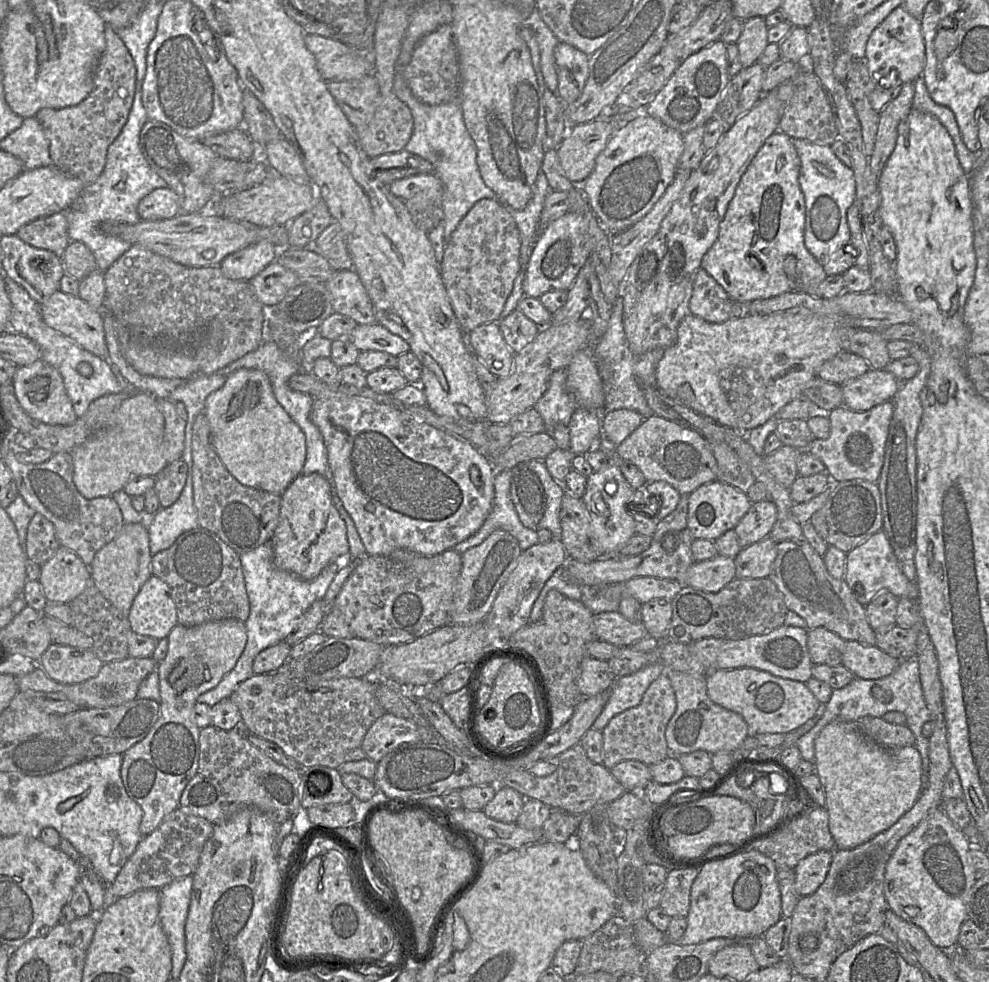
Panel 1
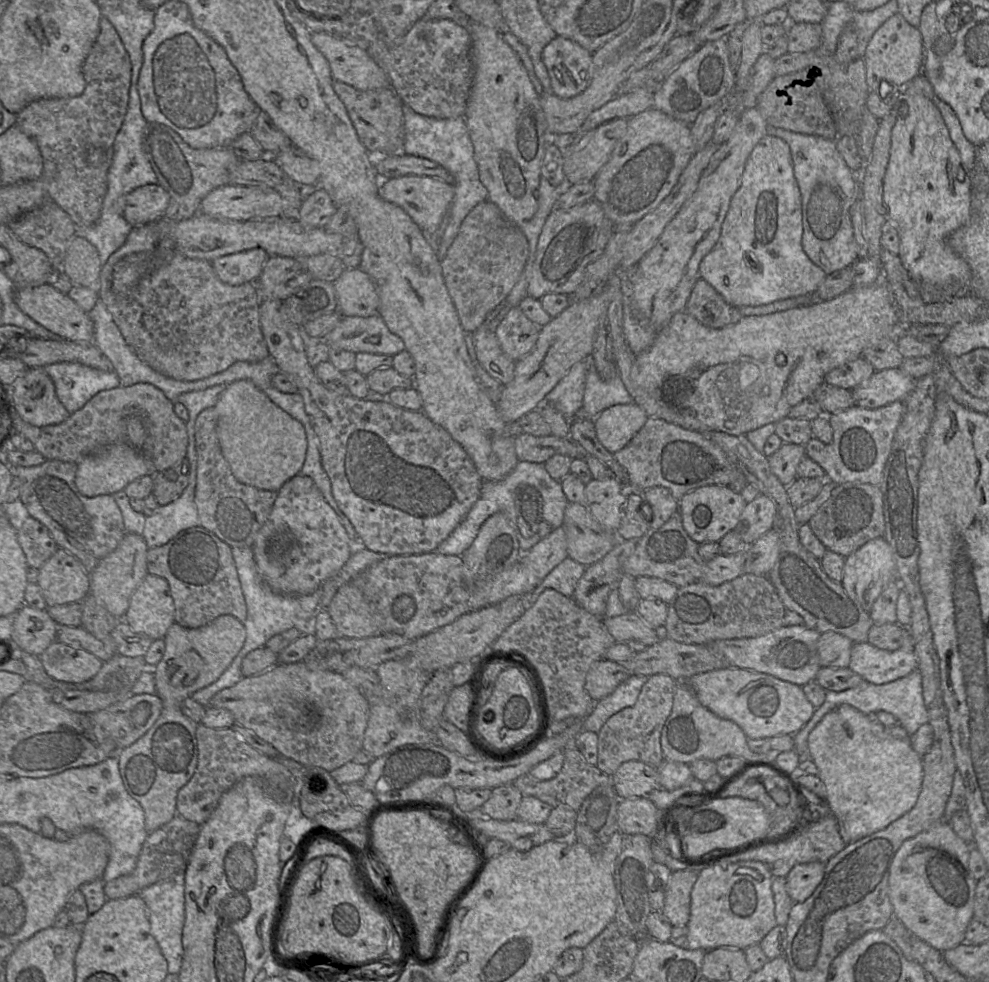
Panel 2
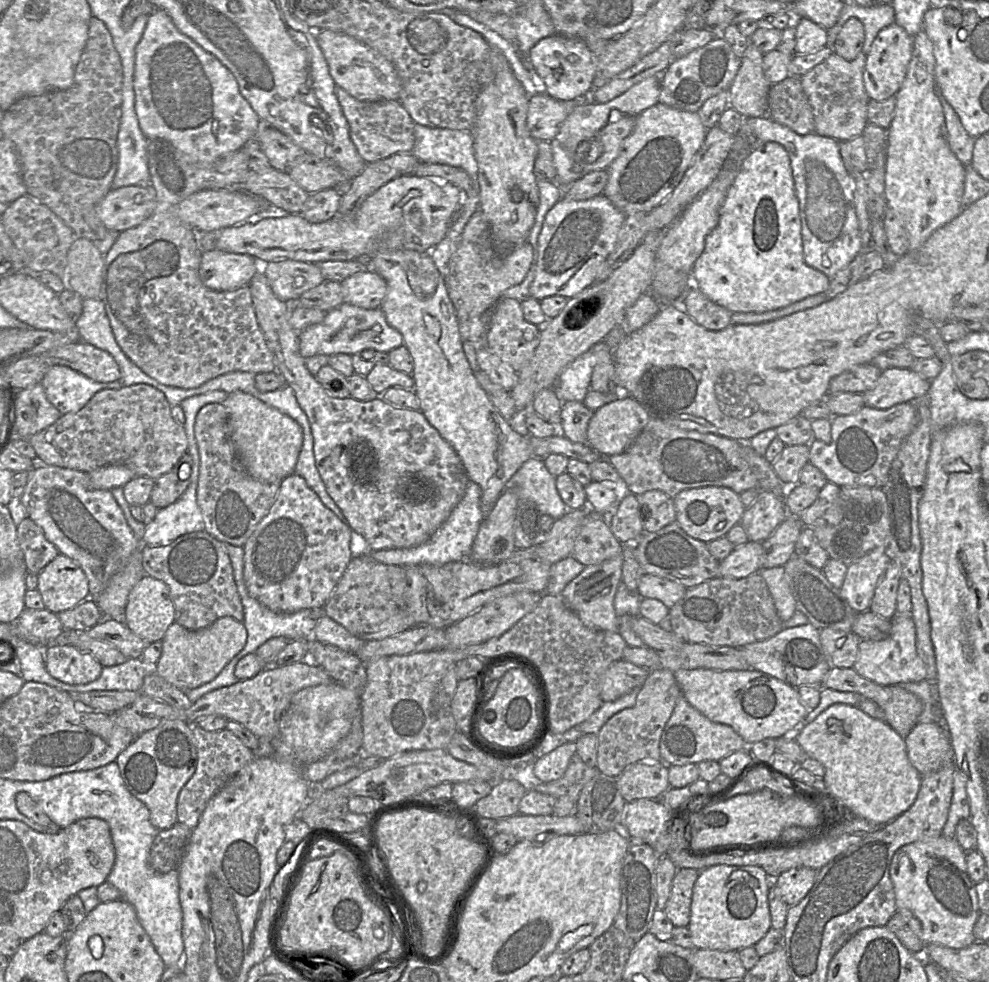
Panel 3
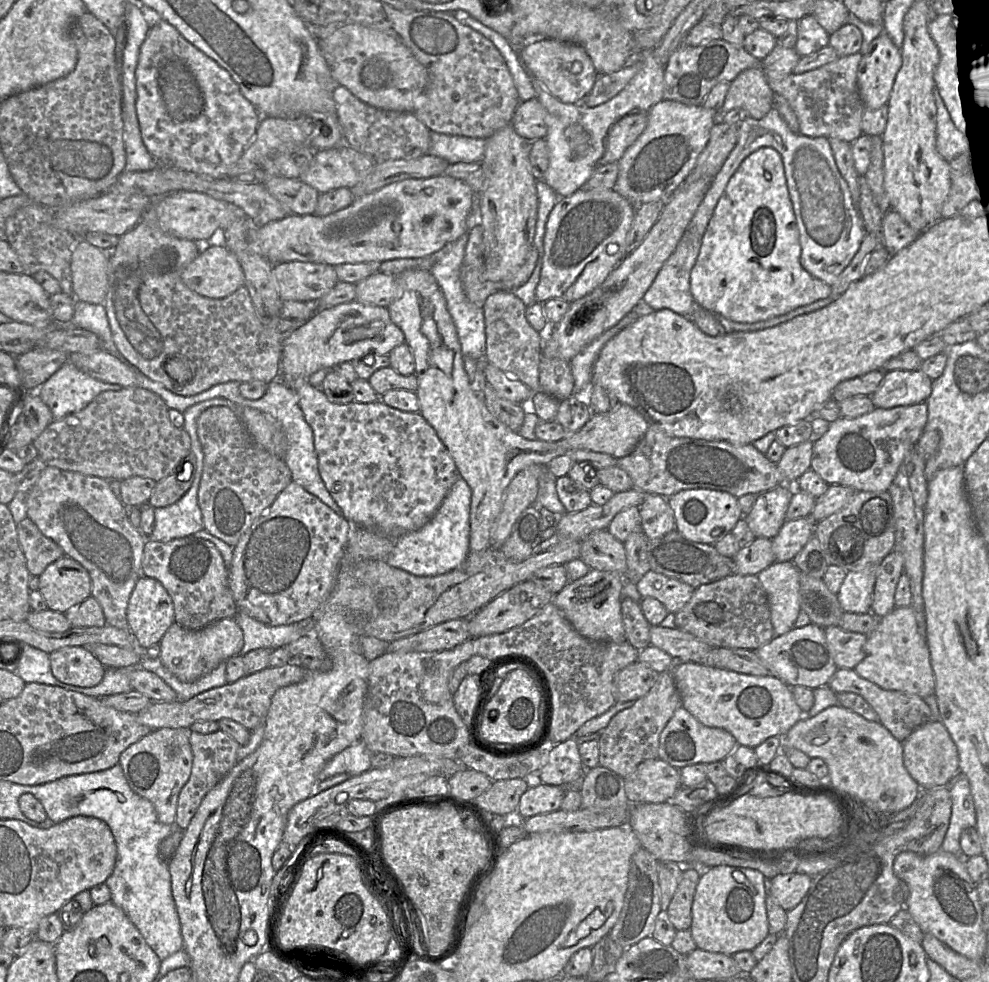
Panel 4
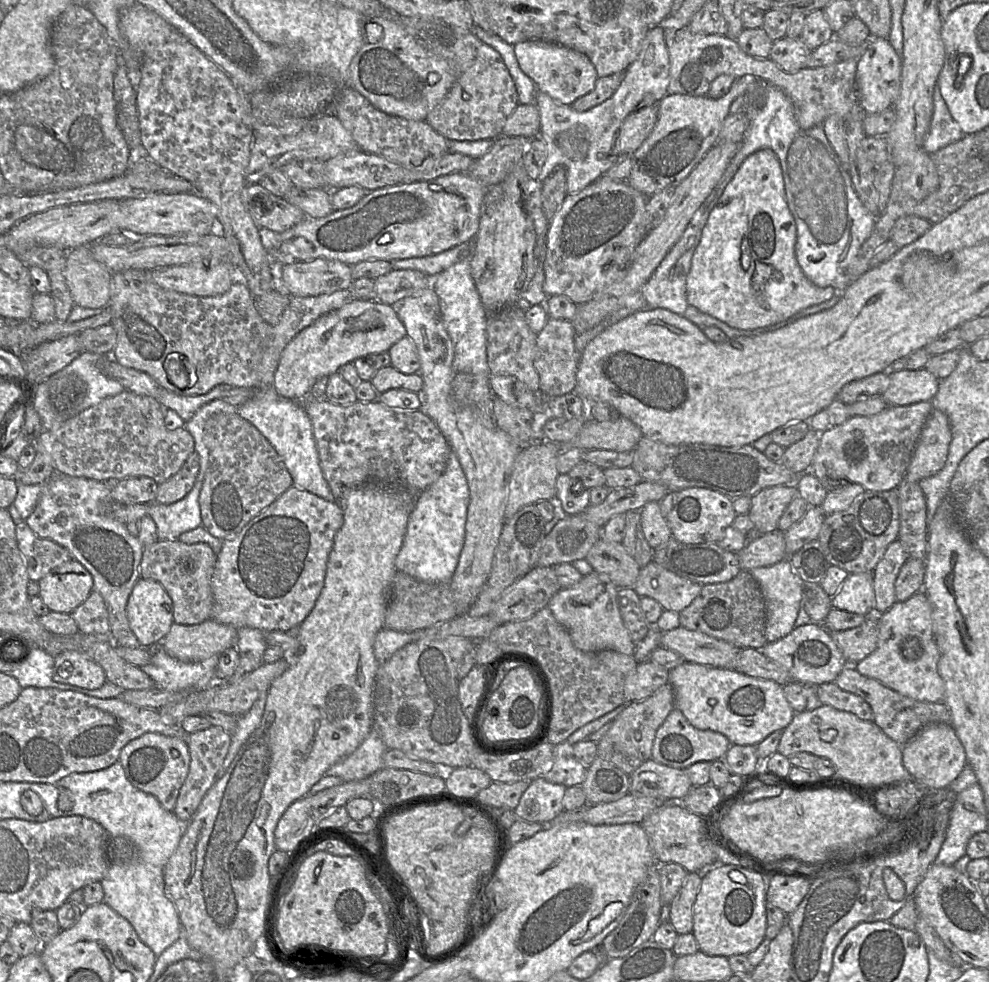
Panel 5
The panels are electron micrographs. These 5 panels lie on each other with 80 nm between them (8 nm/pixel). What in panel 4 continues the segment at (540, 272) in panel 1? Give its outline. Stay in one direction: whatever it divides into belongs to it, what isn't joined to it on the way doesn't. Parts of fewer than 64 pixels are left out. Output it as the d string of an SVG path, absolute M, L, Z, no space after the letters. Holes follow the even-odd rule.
M579 189L570 196L559 197L546 223L536 302L557 298L571 303L600 286L628 255L626 236L635 210L632 203L613 189Z

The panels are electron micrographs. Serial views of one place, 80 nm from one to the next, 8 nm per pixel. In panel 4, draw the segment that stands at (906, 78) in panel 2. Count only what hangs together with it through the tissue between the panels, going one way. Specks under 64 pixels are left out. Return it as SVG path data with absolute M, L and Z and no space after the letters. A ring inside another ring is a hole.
M886 33L871 42L858 66L858 87L865 109L888 103L902 61L901 49Z

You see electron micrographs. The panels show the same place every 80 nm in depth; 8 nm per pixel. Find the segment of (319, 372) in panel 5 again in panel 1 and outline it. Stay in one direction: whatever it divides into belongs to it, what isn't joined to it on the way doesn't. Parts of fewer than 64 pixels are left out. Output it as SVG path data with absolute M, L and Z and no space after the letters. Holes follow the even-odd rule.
M358 324L347 339L361 352L367 350L381 351L398 357L410 350L409 344L391 333L384 326L373 324Z

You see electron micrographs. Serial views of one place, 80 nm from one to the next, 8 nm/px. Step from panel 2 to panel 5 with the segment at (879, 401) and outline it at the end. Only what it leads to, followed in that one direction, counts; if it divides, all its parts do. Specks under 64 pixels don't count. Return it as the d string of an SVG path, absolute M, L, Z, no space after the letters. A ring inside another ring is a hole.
M925 367L917 370L887 371L890 381L881 395L888 405L910 405L931 401L939 388L939 379Z

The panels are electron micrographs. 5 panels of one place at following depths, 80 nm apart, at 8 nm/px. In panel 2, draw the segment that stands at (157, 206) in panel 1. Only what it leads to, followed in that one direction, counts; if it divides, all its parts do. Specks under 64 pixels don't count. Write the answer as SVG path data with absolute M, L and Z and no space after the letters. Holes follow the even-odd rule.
M144 185L124 196L123 216L133 227L161 219L169 194L159 185Z

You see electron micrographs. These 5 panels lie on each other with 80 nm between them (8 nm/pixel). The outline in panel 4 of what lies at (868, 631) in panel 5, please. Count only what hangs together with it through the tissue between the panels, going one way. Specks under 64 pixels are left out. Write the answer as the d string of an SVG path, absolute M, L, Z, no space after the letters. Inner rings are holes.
M829 626L824 633L838 668L854 669L866 657L868 635L848 632L839 626Z

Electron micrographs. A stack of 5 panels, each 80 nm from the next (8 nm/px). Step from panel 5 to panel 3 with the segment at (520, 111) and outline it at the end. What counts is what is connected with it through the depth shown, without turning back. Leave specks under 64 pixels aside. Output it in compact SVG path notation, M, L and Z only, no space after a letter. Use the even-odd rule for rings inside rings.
M547 93L530 97L527 112L530 135L537 141L550 142L559 133L572 108L581 102L582 100L559 101Z

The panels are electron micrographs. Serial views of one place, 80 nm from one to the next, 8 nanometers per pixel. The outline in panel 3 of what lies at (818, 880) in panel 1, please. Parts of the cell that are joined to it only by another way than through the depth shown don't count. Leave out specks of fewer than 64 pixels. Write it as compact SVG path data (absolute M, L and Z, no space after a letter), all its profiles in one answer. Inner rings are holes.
M806 867L791 868L772 881L776 894L788 906L797 905L814 885L817 870Z

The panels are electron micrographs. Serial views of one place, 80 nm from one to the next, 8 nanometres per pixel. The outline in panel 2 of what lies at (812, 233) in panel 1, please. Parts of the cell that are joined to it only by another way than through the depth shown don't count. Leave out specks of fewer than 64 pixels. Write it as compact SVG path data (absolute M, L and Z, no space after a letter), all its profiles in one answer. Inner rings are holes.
M768 127L767 135L783 139L790 147L794 177L801 193L803 225L802 248L804 252L826 275L852 266L858 259L858 247L854 239L849 208L860 198L860 186L856 177L857 175L847 167L838 152L836 141L817 135L800 134L776 127Z

